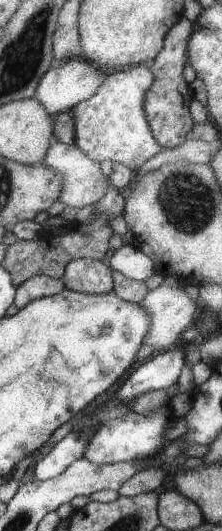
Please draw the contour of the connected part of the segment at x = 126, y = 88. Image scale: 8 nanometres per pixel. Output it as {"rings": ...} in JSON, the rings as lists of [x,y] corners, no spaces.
{"rings":[[[144,64],[134,65],[129,69],[117,70],[108,74],[105,83],[101,83],[99,89],[89,99],[84,99],[73,107],[76,118],[76,136],[78,137],[75,144],[79,146],[79,149],[85,151],[97,162],[109,159],[113,163],[127,165],[131,171],[136,171],[145,161],[157,155],[162,150],[162,147],[153,137],[143,111],[143,97],[151,87],[153,80],[153,72]]]}

